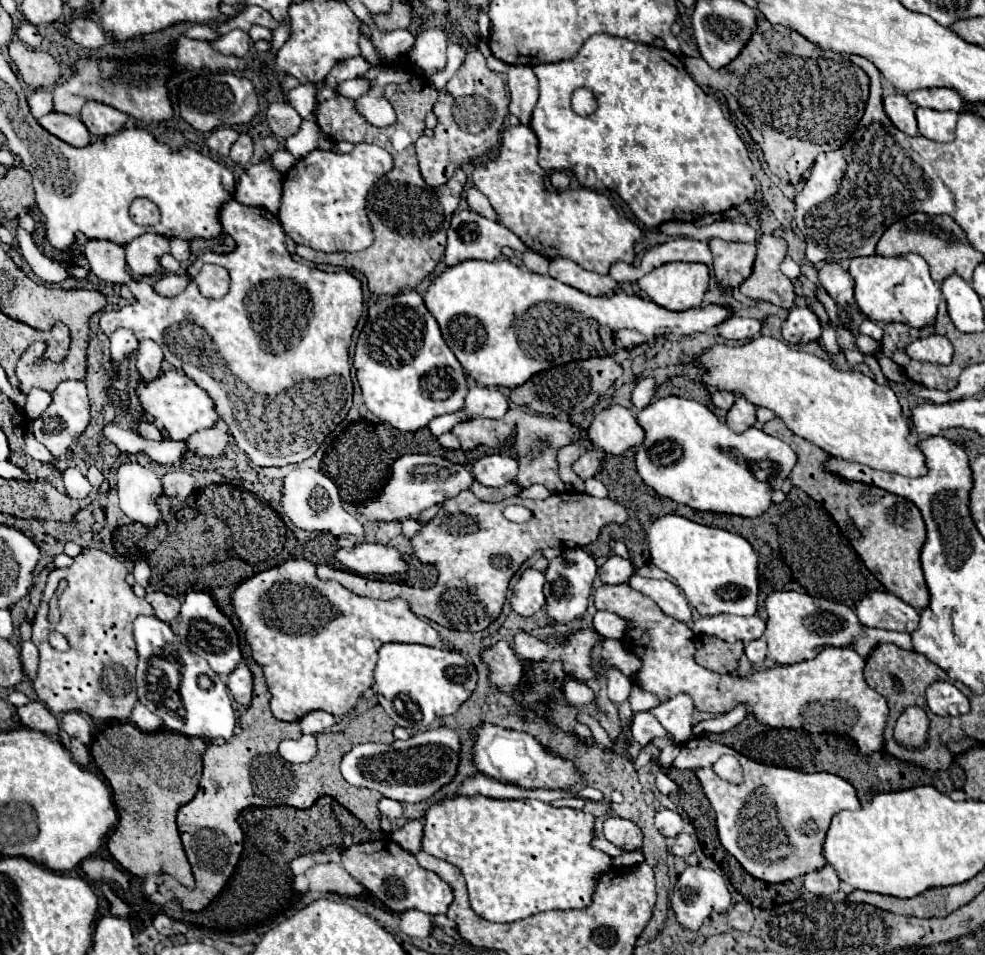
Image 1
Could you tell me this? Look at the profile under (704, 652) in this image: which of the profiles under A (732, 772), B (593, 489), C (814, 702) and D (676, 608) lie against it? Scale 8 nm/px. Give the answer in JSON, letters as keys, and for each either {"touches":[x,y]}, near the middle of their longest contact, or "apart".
{"A":"apart","B":"apart","C":{"touches":[706,667]},"D":"apart"}

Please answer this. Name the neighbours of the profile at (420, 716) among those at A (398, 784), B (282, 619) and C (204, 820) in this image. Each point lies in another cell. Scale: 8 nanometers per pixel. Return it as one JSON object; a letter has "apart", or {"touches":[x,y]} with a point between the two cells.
{"A":{"touches":[422,729]},"B":{"touches":[402,642]},"C":{"touches":[386,713]}}

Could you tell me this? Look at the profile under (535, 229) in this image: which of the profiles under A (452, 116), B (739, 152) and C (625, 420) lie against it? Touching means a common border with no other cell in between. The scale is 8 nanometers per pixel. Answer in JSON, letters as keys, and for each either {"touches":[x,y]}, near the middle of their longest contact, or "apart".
{"A":{"touches":[500,139]},"B":{"touches":[537,147]},"C":"apart"}

